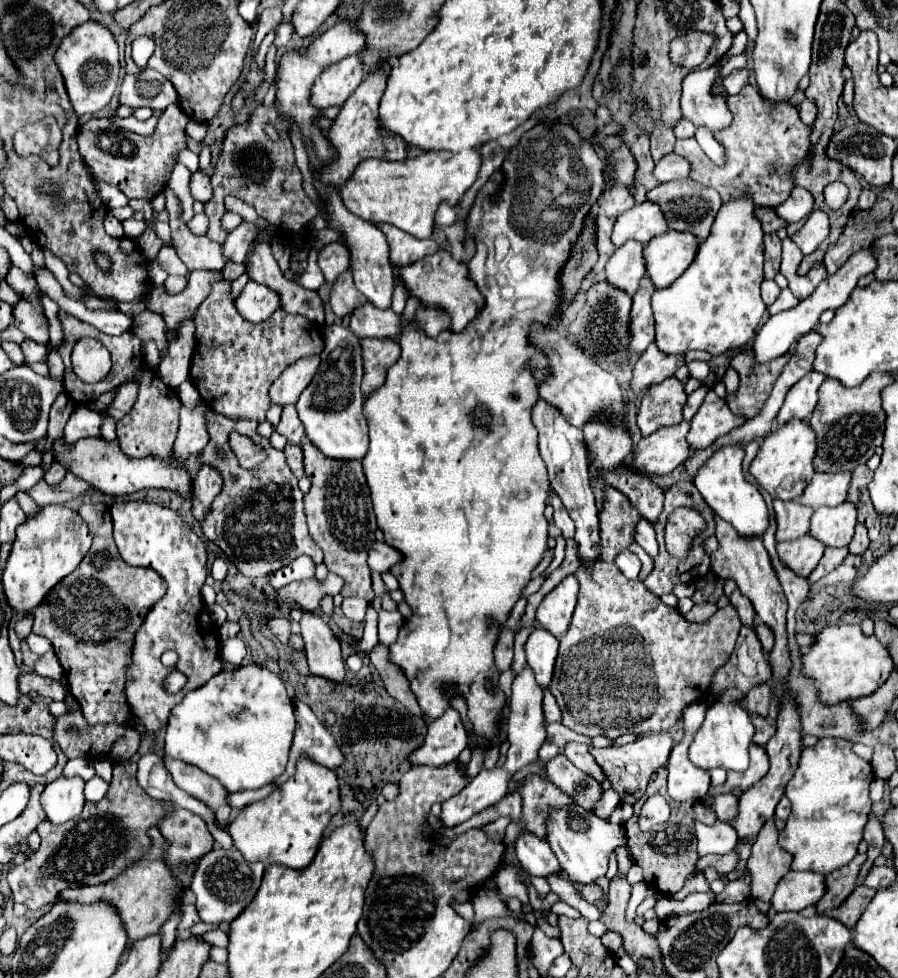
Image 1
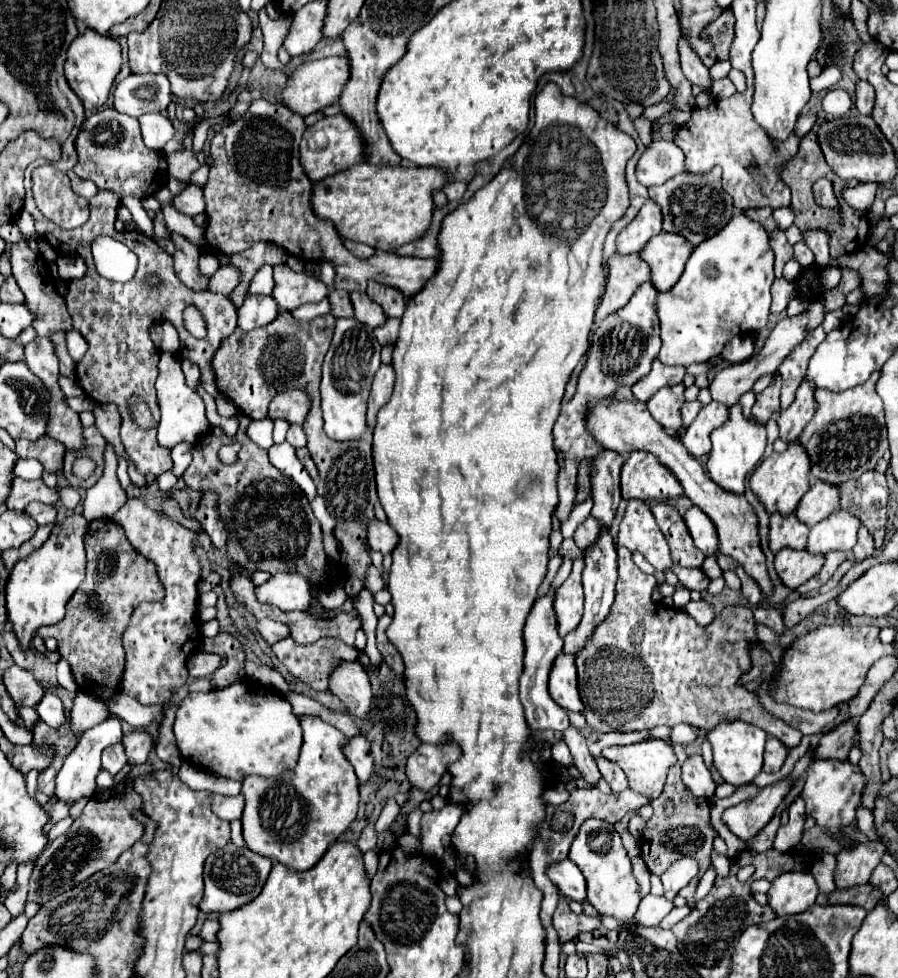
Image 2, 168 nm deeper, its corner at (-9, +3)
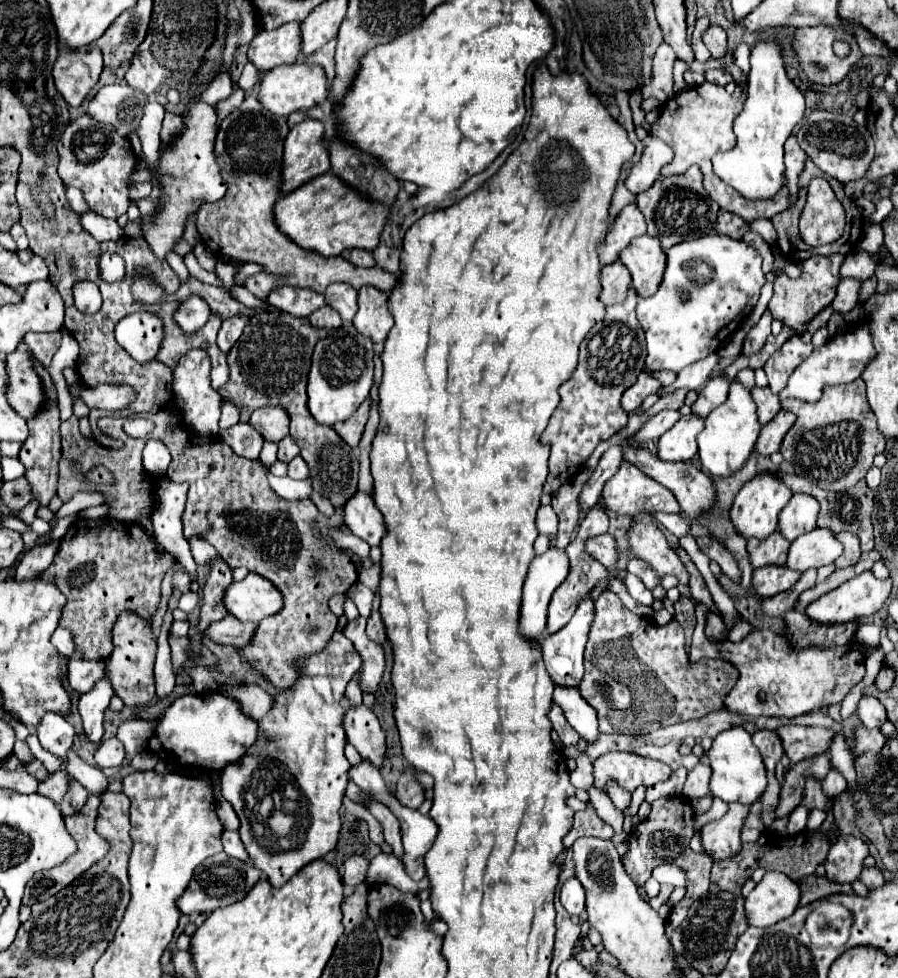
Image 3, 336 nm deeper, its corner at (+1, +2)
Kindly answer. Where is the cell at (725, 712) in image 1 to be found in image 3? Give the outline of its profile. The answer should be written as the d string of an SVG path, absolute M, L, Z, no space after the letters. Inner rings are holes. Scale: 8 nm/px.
M730 727L726 731L722 731L714 743L712 749L708 751L708 759L710 759L710 767L712 767L712 779L710 779L710 793L726 803L742 803L742 805L754 805L766 785L766 767L762 763L760 751L756 749L756 745L752 743L752 737L748 731L744 731L742 727Z

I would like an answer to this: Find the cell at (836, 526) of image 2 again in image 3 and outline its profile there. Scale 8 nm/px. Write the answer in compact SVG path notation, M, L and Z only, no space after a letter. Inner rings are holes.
M814 529L802 537L798 537L788 551L786 567L794 569L798 573L804 573L806 569L822 567L828 563L834 563L834 559L842 553L842 545L836 539L836 533L830 529Z

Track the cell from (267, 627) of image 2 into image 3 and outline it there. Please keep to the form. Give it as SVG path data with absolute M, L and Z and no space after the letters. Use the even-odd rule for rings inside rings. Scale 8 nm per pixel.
M224 617L218 623L212 623L206 629L206 637L212 639L218 645L232 645L232 647L244 647L250 643L256 623L242 623L234 617Z

